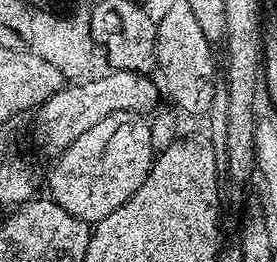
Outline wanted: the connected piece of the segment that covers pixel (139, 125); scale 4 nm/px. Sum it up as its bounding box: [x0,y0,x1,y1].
[48,111,153,223]

